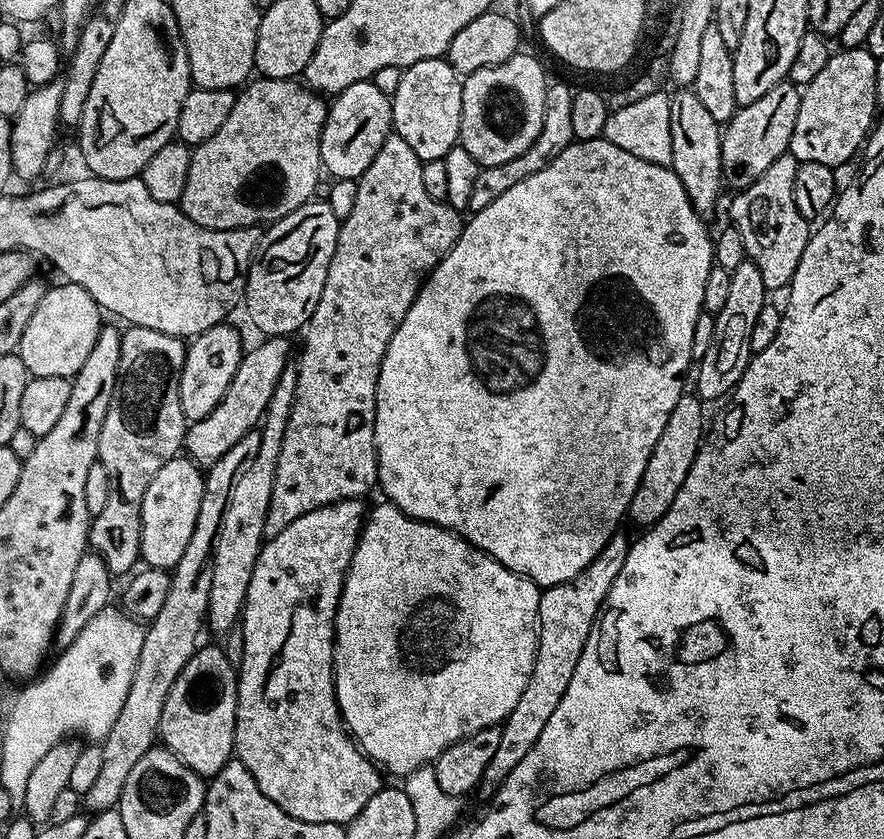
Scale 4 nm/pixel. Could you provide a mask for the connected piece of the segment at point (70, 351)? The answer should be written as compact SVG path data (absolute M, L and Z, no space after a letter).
M60 282L57 288L49 290L44 295L44 300L38 302L36 316L30 318L30 326L26 326L20 339L18 355L28 366L29 373L37 376L75 376L78 370L82 370L82 362L86 362L90 350L94 350L94 342L98 342L98 334L102 327L100 316L102 317L101 308L92 301L88 292L82 290L82 286Z

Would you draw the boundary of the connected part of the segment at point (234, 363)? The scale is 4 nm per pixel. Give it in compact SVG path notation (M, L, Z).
M231 323L216 324L210 330L198 334L187 345L184 365L178 382L178 402L182 402L182 414L185 421L191 422L206 418L214 406L222 402L234 374L243 359L246 344L240 341L240 332L231 328Z

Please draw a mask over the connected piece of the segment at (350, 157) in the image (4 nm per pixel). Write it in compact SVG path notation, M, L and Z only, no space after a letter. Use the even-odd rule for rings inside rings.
M371 80L346 86L346 90L335 93L333 100L336 101L328 104L328 117L320 139L320 162L329 177L357 181L393 131L392 102Z

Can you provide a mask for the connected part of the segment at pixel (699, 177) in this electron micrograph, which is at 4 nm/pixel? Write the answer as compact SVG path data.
M676 90L670 96L670 150L672 162L670 167L678 174L682 186L686 186L686 194L701 214L709 214L716 208L716 199L720 196L720 184L724 175L722 166L722 126L714 122L714 118L698 102L695 92Z

